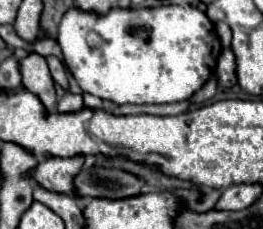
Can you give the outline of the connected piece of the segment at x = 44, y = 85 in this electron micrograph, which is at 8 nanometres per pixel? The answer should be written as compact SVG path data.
M29 54L21 60L21 74L23 74L23 86L37 94L47 110L55 108L55 88L53 78L49 74L49 66L43 56Z

